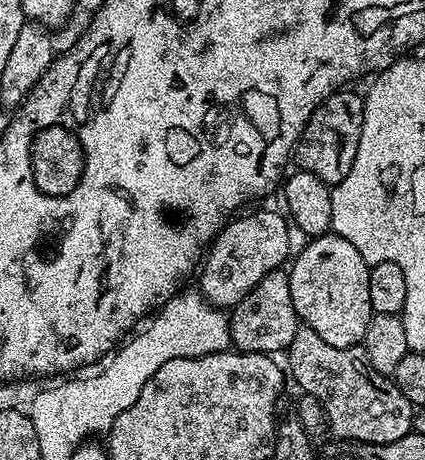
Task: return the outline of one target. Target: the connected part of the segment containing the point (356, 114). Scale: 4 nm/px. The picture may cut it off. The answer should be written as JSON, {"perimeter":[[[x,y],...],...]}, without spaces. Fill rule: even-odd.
{"perimeter":[[[354,89],[333,91],[312,113],[312,117],[308,117],[292,156],[293,162],[298,162],[297,170],[316,173],[320,181],[331,185],[348,177],[348,169],[352,169],[356,161],[356,149],[360,149],[364,99],[361,94],[350,90]]]}

